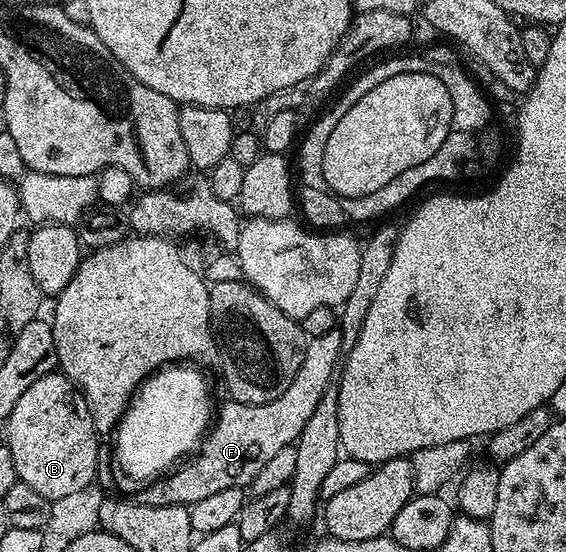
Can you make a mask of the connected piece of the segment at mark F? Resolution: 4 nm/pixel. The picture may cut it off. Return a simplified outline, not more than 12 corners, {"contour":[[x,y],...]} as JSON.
{"contour":[[342,334],[308,341],[274,402],[219,405],[195,455],[140,503],[191,506],[251,485],[333,387]]}

